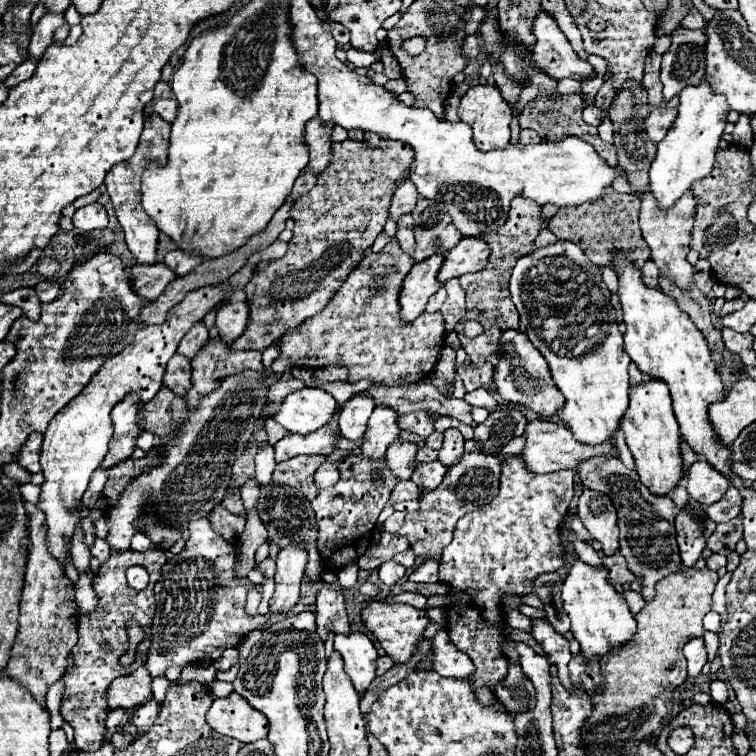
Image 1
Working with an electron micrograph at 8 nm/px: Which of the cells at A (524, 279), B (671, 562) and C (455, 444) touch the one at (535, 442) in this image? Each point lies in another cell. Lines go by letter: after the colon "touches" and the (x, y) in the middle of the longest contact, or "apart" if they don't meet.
A: touches (578, 439)
B: touches (594, 457)
C: apart

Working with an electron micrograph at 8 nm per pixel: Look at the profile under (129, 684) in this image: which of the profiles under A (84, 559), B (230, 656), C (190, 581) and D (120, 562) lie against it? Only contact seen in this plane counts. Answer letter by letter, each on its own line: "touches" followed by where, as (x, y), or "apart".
A: apart
B: apart
C: touches (148, 672)
D: touches (114, 679)

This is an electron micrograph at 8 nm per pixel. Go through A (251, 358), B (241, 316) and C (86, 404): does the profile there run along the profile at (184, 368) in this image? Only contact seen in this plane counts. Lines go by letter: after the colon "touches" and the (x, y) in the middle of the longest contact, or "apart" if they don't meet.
A: touches (190, 379)
B: apart
C: touches (166, 367)

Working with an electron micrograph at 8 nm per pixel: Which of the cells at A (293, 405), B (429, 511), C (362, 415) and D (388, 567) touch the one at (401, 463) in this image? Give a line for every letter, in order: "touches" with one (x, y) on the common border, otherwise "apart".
A: apart
B: apart
C: apart
D: apart

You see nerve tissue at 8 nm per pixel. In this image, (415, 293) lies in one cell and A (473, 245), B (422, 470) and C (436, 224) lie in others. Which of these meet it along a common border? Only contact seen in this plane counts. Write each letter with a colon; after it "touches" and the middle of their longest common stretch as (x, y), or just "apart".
A: touches (439, 269)
B: apart
C: touches (430, 255)

